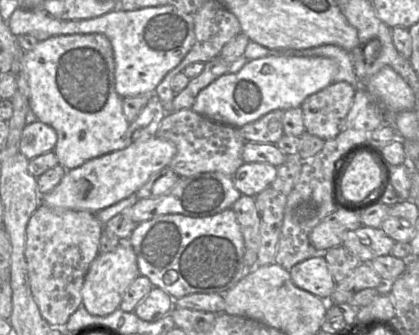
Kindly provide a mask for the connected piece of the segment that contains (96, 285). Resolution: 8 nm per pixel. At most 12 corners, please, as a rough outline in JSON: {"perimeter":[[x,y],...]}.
{"perimeter":[[128,240],[99,253],[85,275],[82,305],[94,316],[119,308],[140,275]]}

